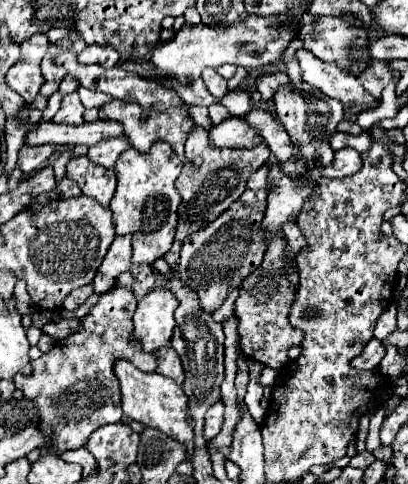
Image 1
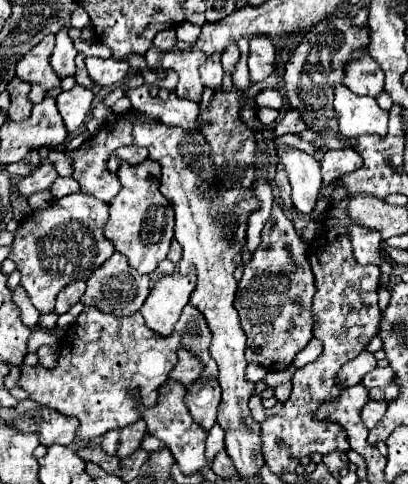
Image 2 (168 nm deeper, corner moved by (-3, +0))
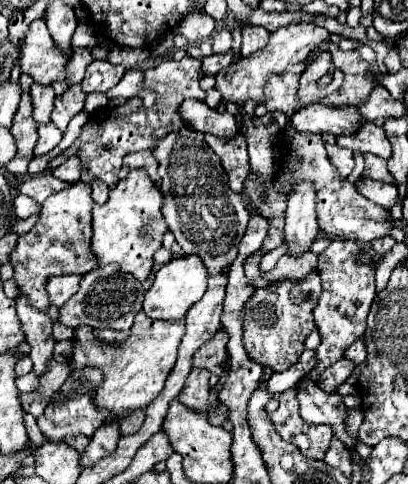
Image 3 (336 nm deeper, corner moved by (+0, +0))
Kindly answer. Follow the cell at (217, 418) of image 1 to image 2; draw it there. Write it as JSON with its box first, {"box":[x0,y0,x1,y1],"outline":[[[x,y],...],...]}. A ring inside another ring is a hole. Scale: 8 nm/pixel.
{"box":[185,378,221,432],"outline":[[[197,378],[187,386],[185,404],[197,424],[201,424],[207,432],[215,424],[217,408],[221,402],[221,390],[217,378]]]}

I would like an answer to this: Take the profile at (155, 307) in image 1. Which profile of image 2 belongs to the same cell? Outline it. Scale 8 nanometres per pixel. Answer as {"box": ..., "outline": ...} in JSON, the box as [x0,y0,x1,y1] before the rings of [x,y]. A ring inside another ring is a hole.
{"box":[141,270,195,336],"outline":[[[195,270],[187,276],[175,272],[157,280],[141,308],[147,326],[161,336],[169,336],[189,302],[191,290],[195,290]]]}

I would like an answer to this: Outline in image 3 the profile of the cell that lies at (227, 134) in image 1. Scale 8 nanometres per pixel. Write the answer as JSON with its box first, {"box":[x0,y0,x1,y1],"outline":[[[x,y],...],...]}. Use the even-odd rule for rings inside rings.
{"box":[292,104,364,136],"outline":[[[310,104],[300,108],[298,112],[294,112],[292,116],[292,126],[298,132],[310,132],[310,134],[322,134],[322,132],[330,132],[334,136],[340,134],[352,134],[352,130],[356,130],[356,122],[360,122],[364,118],[360,118],[356,106],[340,106],[340,108],[328,108],[324,104]]]}

